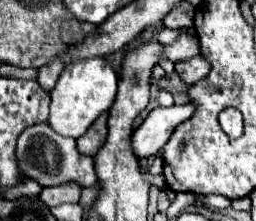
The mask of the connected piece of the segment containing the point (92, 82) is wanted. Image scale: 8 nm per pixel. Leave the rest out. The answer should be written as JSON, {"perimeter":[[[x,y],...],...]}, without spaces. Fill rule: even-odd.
{"perimeter":[[[94,57],[86,61],[76,61],[66,67],[66,71],[60,75],[54,91],[50,93],[50,117],[48,125],[64,137],[78,139],[88,127],[108,111],[116,99],[116,85],[118,85],[118,73],[110,67],[110,63],[104,57]]]}

